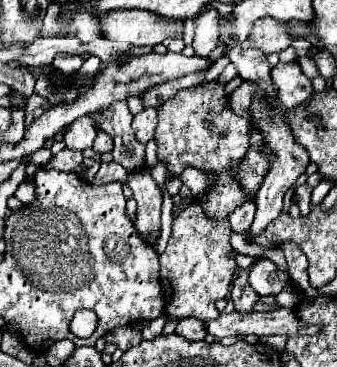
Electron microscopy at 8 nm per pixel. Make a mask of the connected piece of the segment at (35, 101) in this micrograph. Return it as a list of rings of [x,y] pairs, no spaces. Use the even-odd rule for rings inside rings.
[[[33,93],[29,98],[27,98],[27,106],[25,111],[25,130],[30,126],[33,121],[33,111],[37,108],[43,108],[43,110],[48,110],[51,105],[48,105],[48,100],[41,97],[37,93]]]

